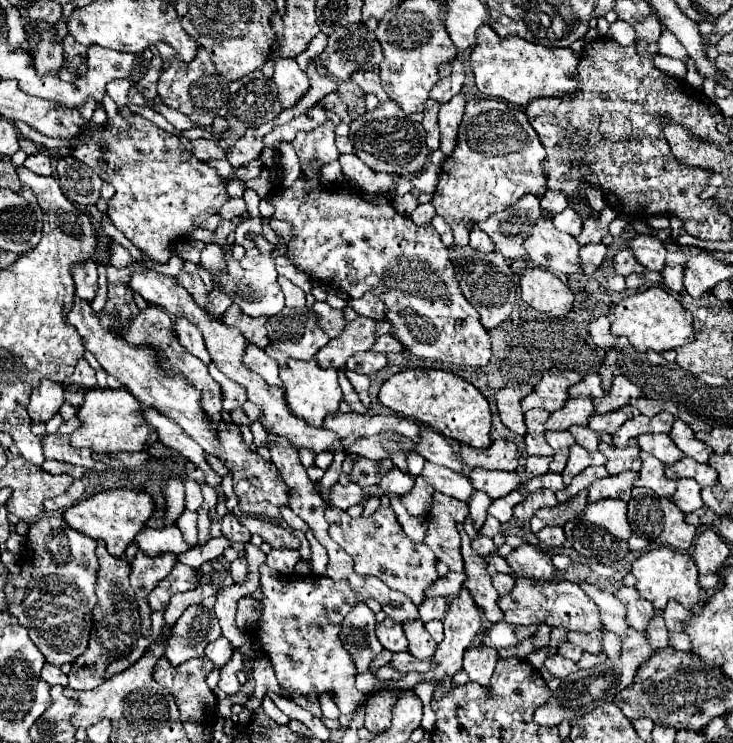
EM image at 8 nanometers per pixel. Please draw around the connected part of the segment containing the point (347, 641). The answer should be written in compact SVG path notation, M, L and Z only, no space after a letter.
M358 603L344 617L340 639L342 639L344 647L348 649L348 653L352 655L358 673L364 673L368 669L372 657L382 651L382 645L376 639L374 627L376 627L374 613L364 603Z

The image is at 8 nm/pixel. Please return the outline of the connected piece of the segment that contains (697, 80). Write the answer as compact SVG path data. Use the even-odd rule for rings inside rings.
M686 59L688 65L688 75L686 75L686 83L690 83L692 87L702 87L702 75L698 75L698 69L694 67L692 59Z

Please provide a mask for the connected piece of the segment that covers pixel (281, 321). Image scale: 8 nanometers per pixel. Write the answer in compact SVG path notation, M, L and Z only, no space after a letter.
M284 307L278 315L266 321L270 343L264 349L280 367L286 359L314 359L314 355L328 343L328 337L316 323L310 309L294 311Z

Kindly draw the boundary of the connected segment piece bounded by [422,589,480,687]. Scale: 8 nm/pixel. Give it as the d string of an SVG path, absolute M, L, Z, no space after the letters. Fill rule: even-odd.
M462 589L462 593L450 603L450 609L448 609L448 613L444 617L444 641L438 643L438 649L432 655L432 661L436 663L436 669L424 673L422 681L428 681L434 687L438 687L438 685L442 685L444 677L454 677L458 671L462 671L464 651L472 645L478 631L480 631L480 609L476 607L470 591Z

